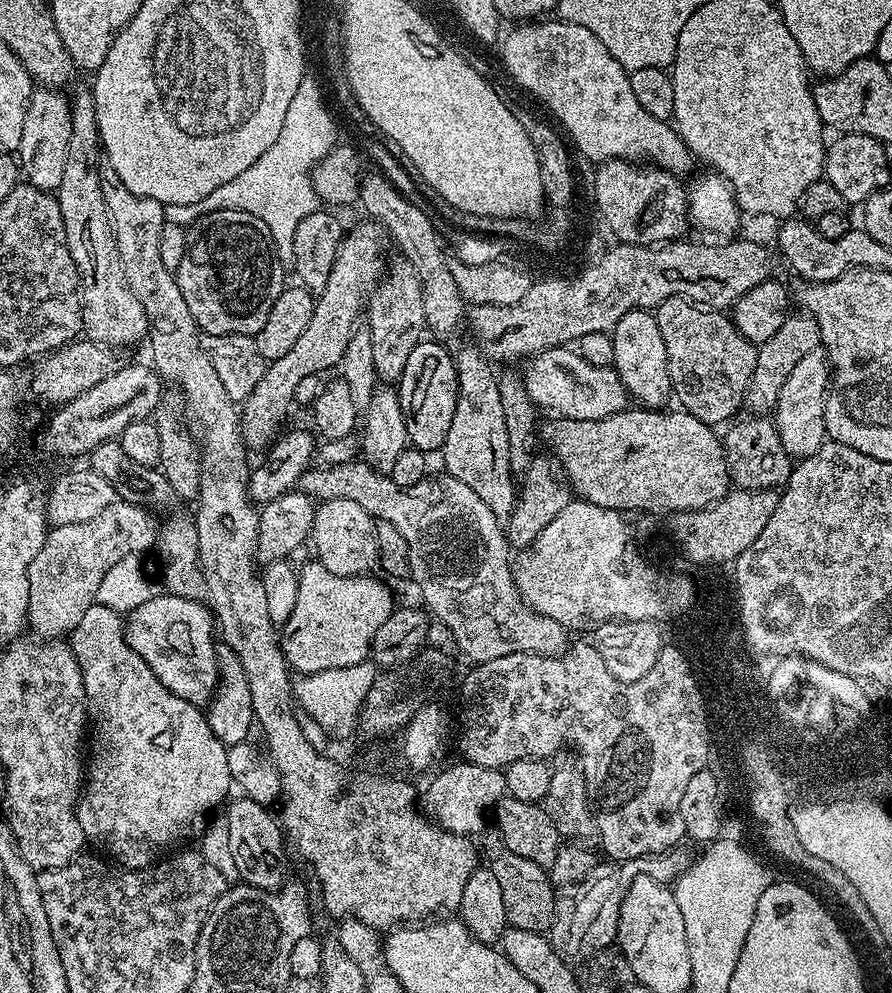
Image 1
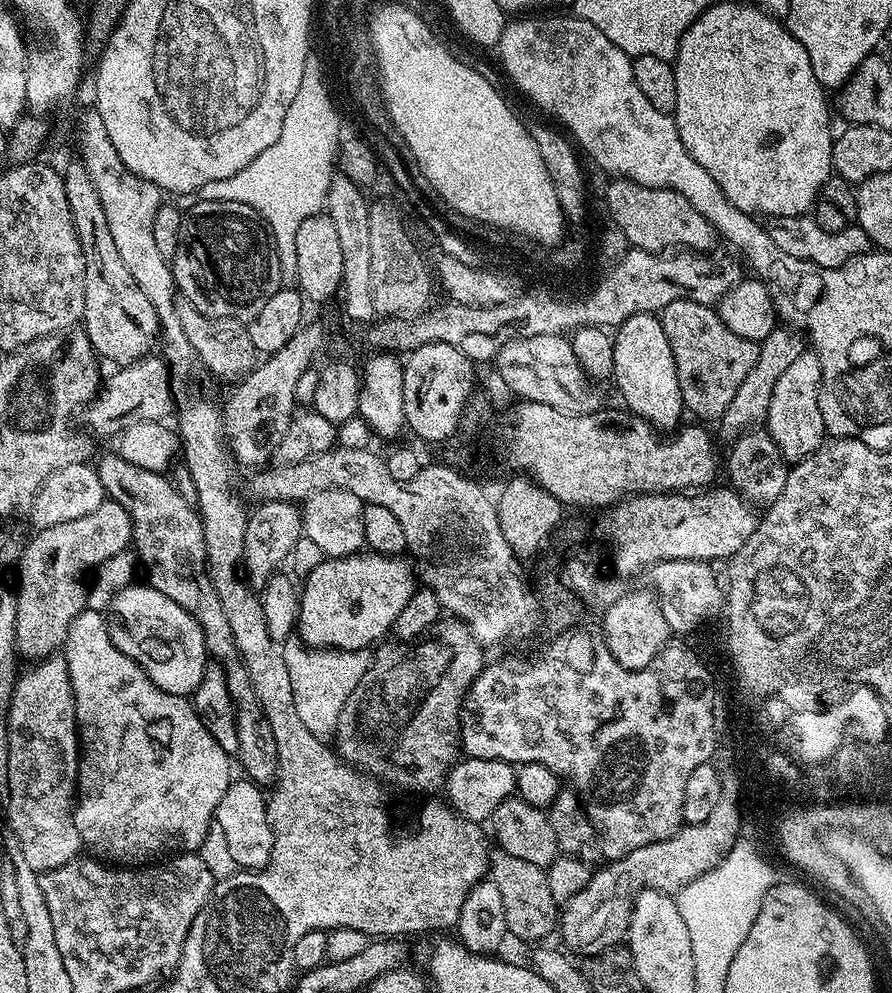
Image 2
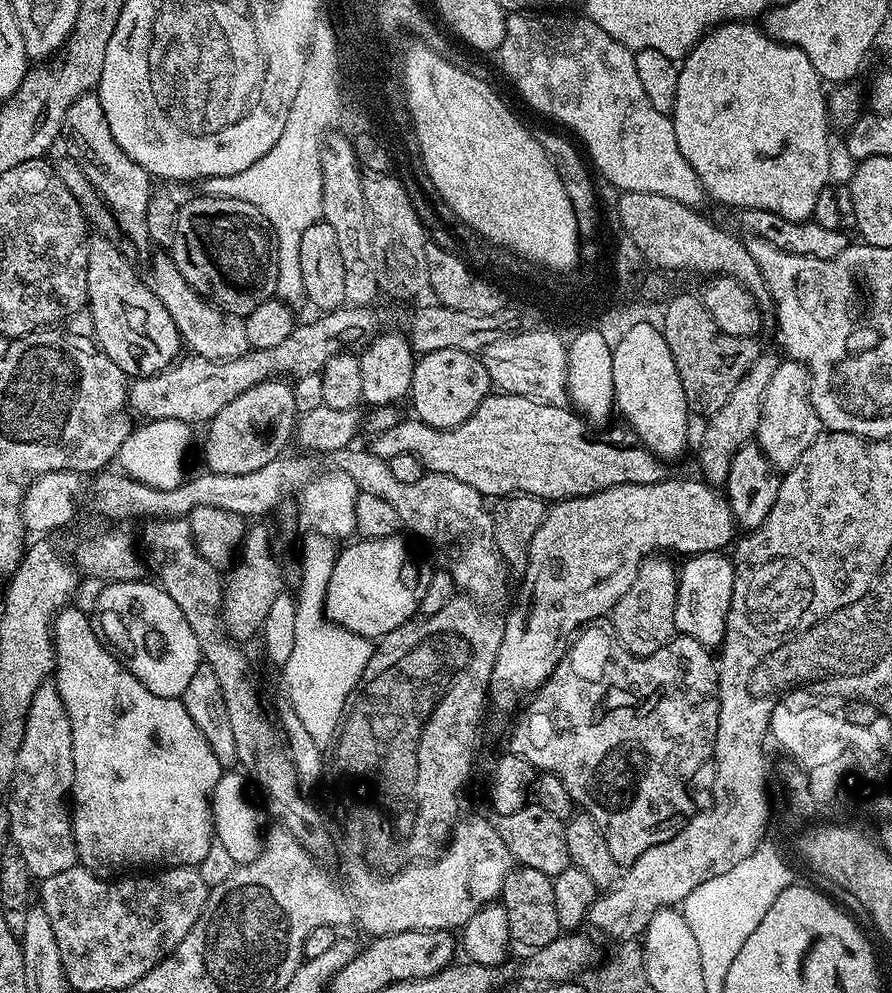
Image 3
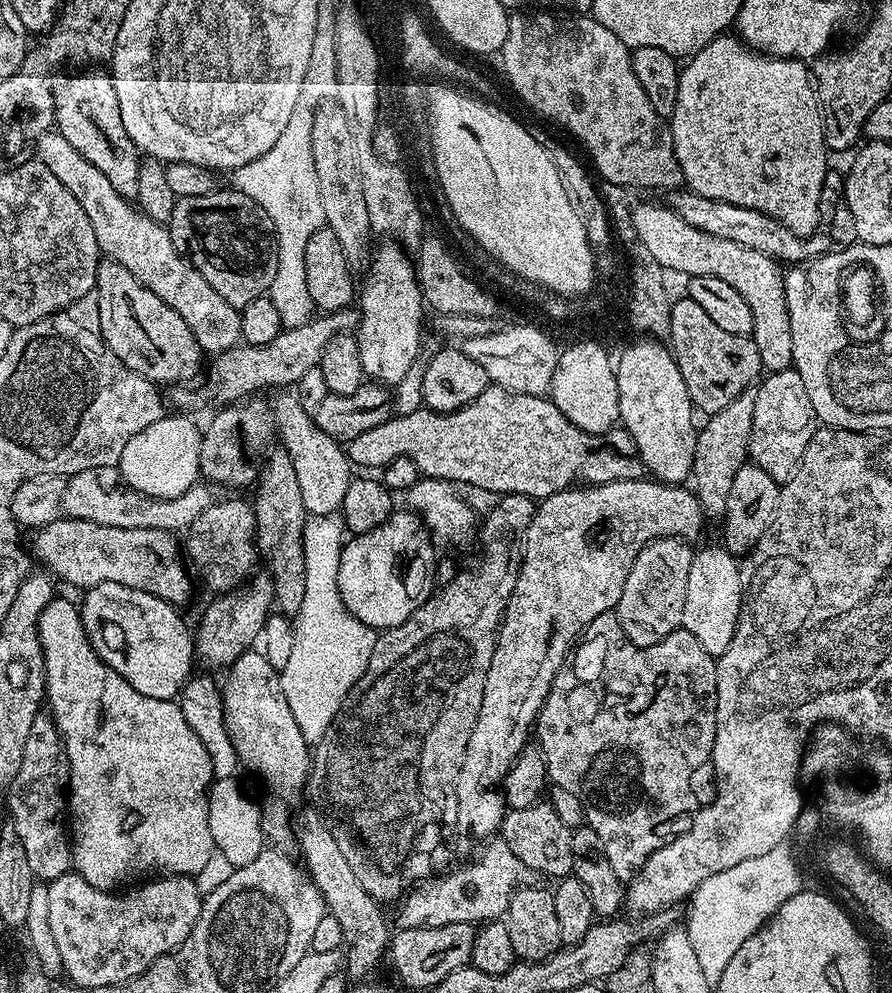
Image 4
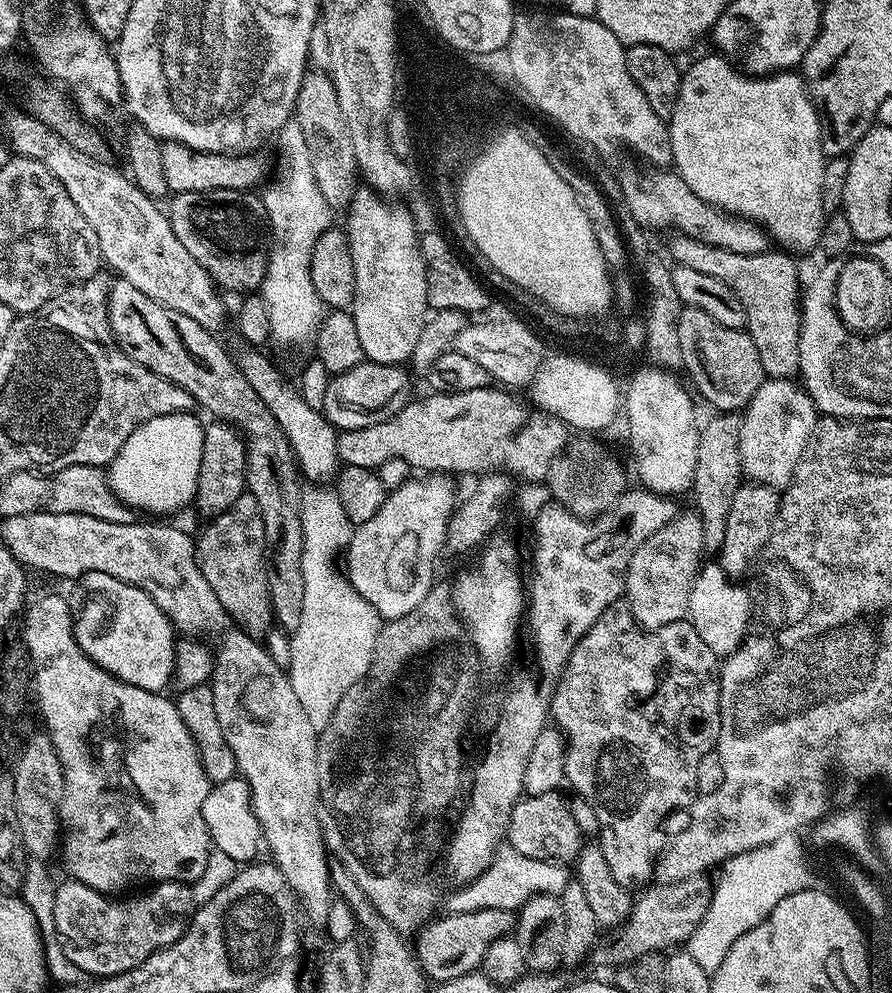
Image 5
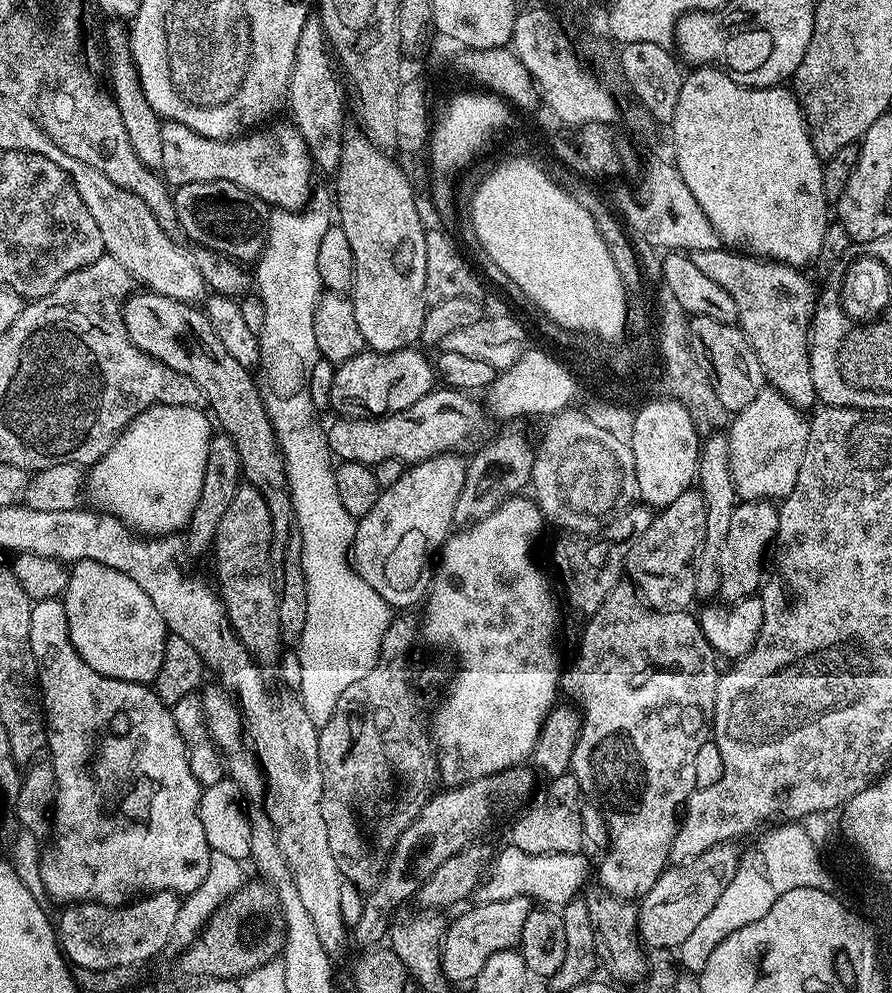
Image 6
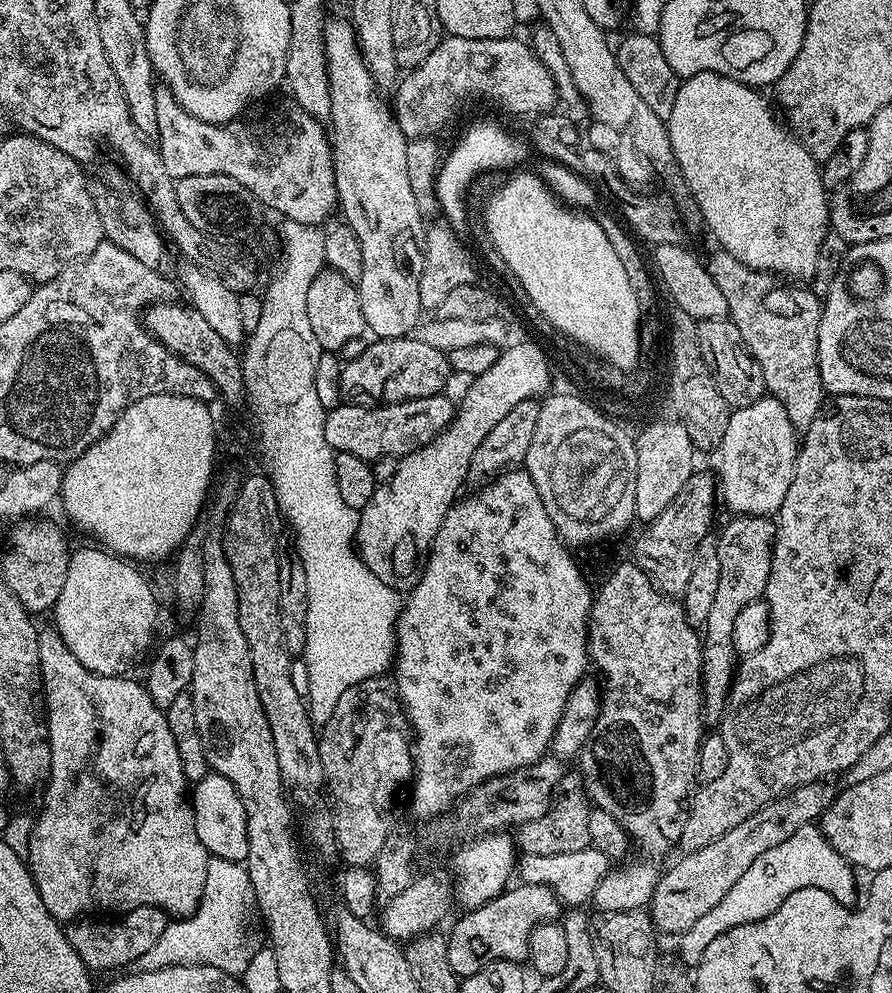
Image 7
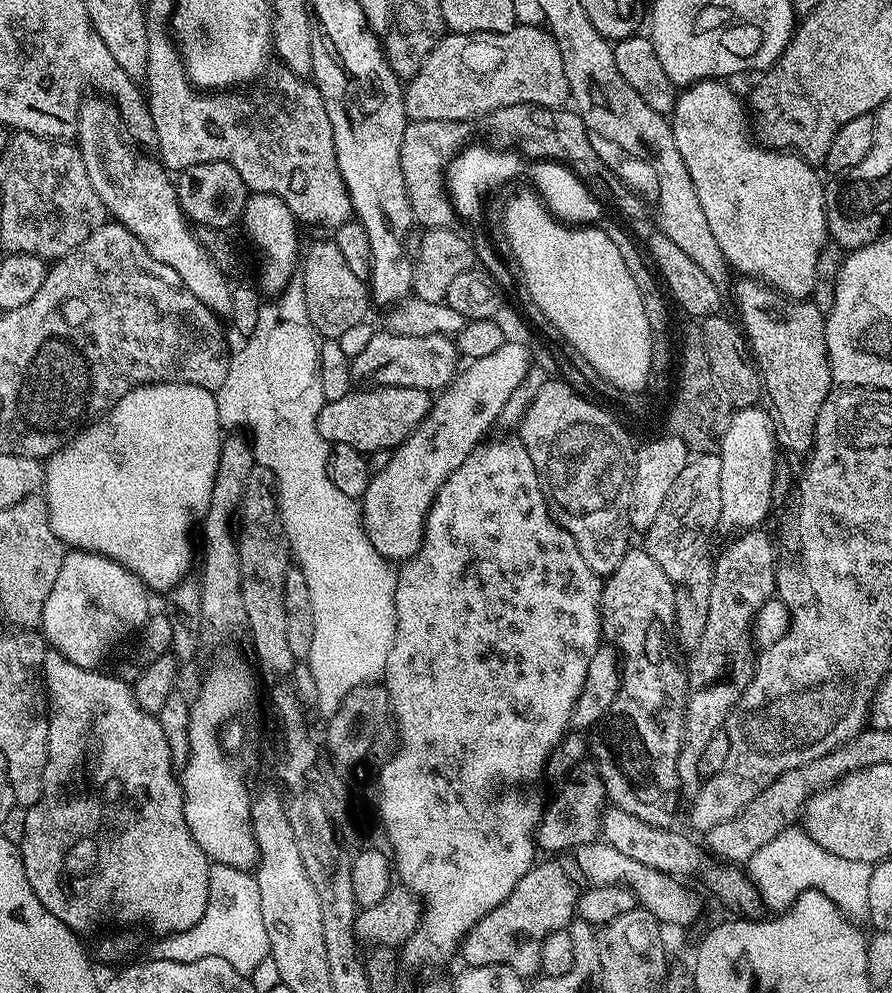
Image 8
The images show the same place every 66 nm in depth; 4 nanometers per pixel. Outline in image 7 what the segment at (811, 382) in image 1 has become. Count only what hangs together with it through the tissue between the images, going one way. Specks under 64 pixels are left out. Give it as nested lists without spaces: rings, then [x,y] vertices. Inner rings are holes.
[[[766,394],[750,406],[735,409],[728,417],[726,434],[718,449],[718,490],[729,513],[775,517],[782,506],[782,498],[786,498],[786,490],[790,490],[797,451],[798,430],[790,418],[786,418],[782,402]]]

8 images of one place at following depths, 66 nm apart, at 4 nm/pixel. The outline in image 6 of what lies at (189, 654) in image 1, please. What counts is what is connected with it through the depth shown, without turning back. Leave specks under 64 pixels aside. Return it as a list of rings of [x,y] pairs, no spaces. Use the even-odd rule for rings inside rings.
[[[83,560],[71,565],[62,599],[66,610],[68,637],[74,650],[78,650],[82,662],[86,662],[90,670],[98,670],[98,674],[115,680],[155,685],[158,670],[162,670],[162,656],[166,654],[166,642],[170,633],[164,624],[162,614],[158,614],[154,602],[150,602],[146,590],[142,590],[142,586],[134,582],[134,578],[126,578],[126,574],[112,570],[110,566]]]

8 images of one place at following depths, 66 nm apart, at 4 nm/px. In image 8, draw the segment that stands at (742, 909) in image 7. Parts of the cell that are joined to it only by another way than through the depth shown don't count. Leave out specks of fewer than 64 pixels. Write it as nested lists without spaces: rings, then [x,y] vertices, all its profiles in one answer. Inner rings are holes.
[[[803,827],[787,828],[774,842],[766,842],[748,859],[746,871],[756,888],[757,897],[769,908],[769,913],[785,912],[803,892],[816,889],[826,894],[849,918],[855,918],[869,911],[868,895],[873,865],[854,862],[850,858],[838,858],[830,854],[810,838]]]

